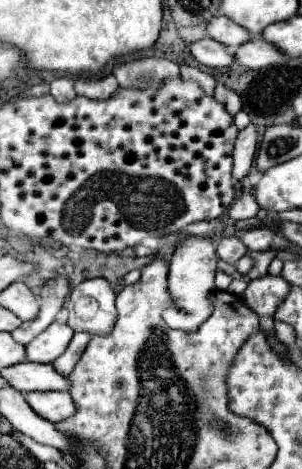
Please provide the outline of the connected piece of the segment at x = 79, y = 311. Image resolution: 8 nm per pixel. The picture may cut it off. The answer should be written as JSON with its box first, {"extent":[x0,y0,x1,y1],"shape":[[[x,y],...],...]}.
{"extent":[67,277,117,335],"shape":[[[95,277],[79,283],[67,301],[69,327],[91,335],[105,335],[117,319],[115,293],[107,279]]]}

